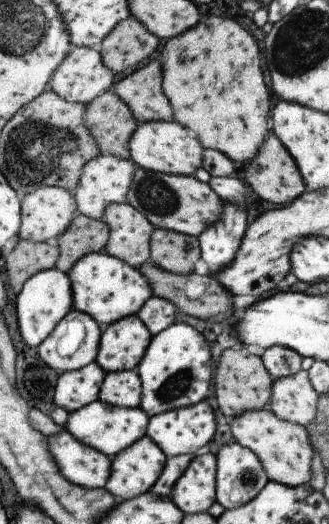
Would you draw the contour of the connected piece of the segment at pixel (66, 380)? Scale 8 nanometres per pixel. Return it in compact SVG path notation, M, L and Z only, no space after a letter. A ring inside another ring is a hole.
M96 361L81 369L59 373L53 390L55 406L69 413L95 401L104 377L105 372Z

